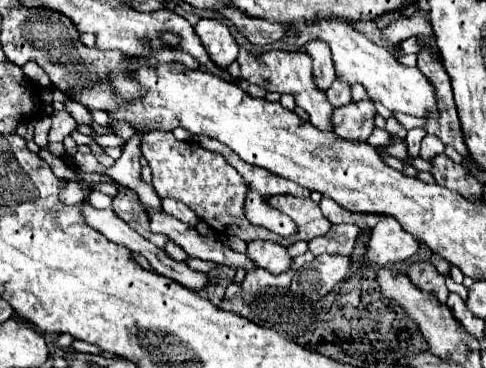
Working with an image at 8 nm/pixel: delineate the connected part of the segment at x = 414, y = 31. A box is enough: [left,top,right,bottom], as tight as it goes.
[383,14,433,46]

